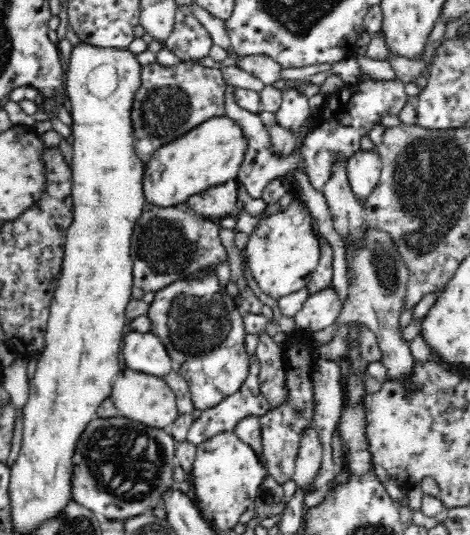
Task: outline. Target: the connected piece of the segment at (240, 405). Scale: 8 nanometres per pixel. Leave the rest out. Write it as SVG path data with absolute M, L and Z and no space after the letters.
M253 355L250 357L250 373L243 386L237 393L225 397L215 407L202 411L201 417L191 424L187 441L197 446L213 437L215 433L234 431L241 418L247 415L261 417L267 413L270 405L267 397L260 391L259 362Z

